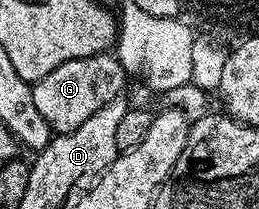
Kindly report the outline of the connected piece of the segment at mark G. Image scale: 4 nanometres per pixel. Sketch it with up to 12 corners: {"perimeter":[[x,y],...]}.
{"perimeter":[[116,55],[75,58],[32,85],[54,133],[118,99]]}

